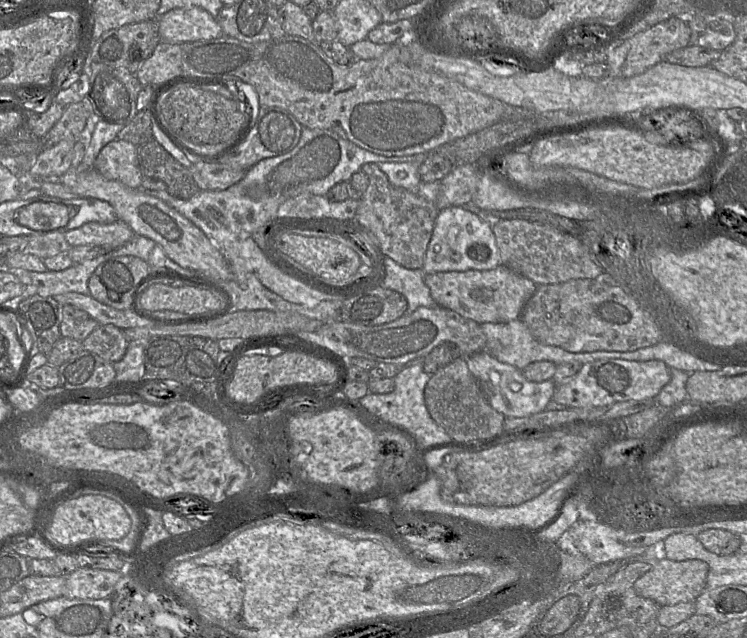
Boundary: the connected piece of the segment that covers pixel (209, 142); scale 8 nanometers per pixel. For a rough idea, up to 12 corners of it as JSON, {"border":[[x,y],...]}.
{"border":[[180,84],[157,102],[163,129],[205,160],[224,155],[246,106]]}

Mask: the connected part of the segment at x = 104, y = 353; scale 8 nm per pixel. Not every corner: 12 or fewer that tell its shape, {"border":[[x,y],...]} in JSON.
{"border":[[99,325],[82,344],[110,363],[128,347],[123,330]]}

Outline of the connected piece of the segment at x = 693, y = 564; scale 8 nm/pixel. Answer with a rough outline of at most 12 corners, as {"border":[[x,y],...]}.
{"border":[[664,558],[636,580],[660,607],[695,601],[708,564]]}

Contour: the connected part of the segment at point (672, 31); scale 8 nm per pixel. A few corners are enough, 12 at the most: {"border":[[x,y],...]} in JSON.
{"border":[[685,17],[630,39],[621,76],[632,77],[689,45]]}

